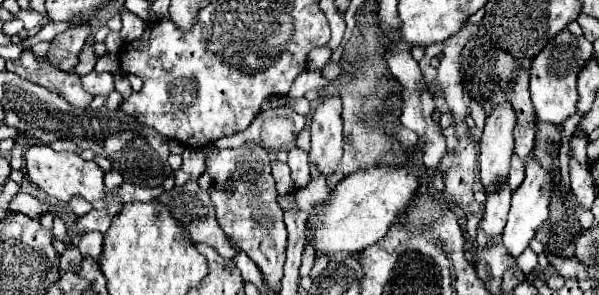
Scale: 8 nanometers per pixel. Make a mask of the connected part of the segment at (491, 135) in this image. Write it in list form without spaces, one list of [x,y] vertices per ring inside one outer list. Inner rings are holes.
[[[510,102],[498,104],[486,118],[486,126],[480,138],[480,180],[484,192],[490,192],[498,178],[508,176],[510,156],[514,150],[514,126],[516,112]]]

